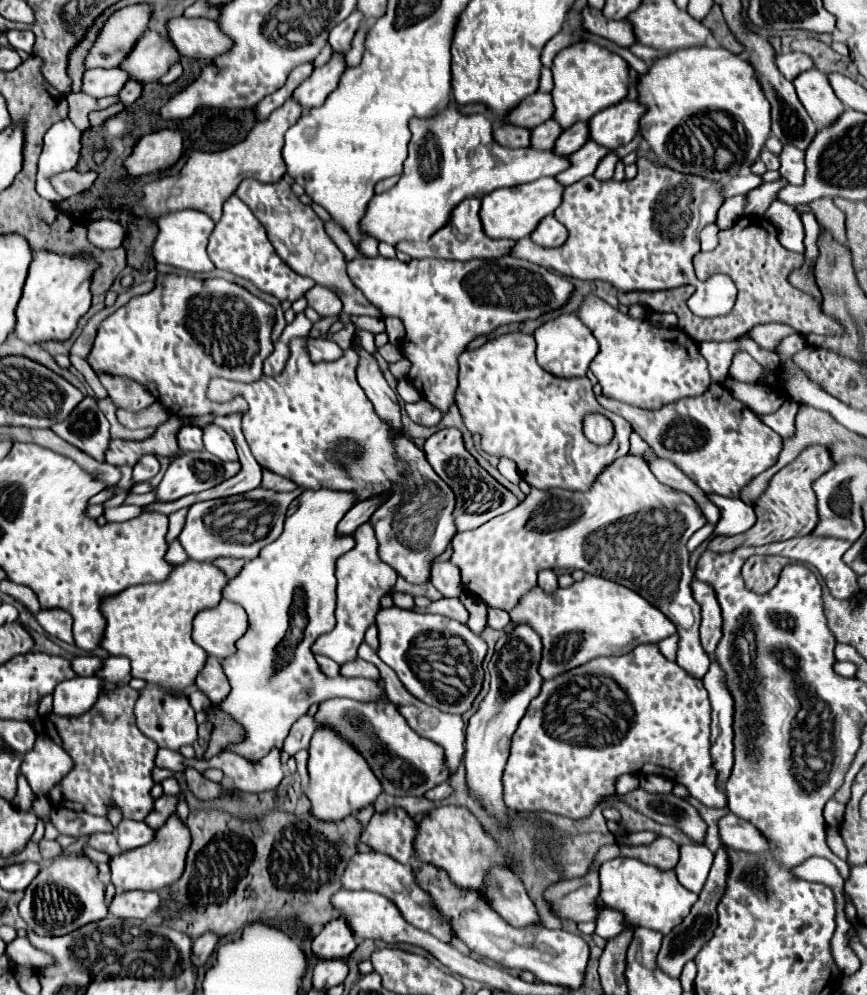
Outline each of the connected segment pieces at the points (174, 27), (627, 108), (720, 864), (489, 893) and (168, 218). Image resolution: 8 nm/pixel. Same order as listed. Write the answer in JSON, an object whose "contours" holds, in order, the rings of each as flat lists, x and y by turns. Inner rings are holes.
{"contours":[[[170,19,168,37,172,37,172,43,182,57,216,59,232,49,232,39,222,33,216,21,210,19]],[[624,99,590,119,590,139,614,151,636,137,644,113,646,107,640,101]],[[718,849,716,857,714,857,714,865,712,865,710,875,708,875,708,881,704,885,704,891,700,893,700,899,694,903,694,907,690,909,690,913,682,921,682,925,678,925,676,929,672,929,672,933,668,933,664,937,664,941,662,941,662,949,658,953,658,965,660,965,660,969,664,969,666,975,678,979,680,973,682,973,684,963,690,961,690,959,694,959,696,951,700,951,702,943,706,943,712,937,712,931,716,929,716,903,720,901,720,897,724,893,726,875,728,875,728,857,724,855,722,849]],[[494,867,486,879,484,893,492,909,512,927,530,927,540,923,536,907,522,881,518,881,508,869]],[[182,209,182,211,172,211,166,215,160,215,158,219,158,235,152,247,152,255,156,259,156,263,166,263,166,265,174,265,186,271,212,271,214,263,210,261,206,247,208,247,208,237,214,231,216,223,212,221,210,215,196,211,196,209]]]}

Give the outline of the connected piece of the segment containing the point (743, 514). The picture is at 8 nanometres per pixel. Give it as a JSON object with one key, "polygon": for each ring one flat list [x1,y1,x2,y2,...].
{"polygon":[[707,494,708,498,720,509,721,517,715,526,715,535,738,535,748,531,756,523,754,505,744,503,740,498,722,497]]}

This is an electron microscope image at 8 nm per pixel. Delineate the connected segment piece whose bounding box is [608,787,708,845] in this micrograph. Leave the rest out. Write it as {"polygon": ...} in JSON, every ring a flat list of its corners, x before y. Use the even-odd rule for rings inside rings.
{"polygon":[[638,787,636,791,632,791,624,797,614,795,608,801,614,801,614,799,628,801,632,807,636,807,646,817,650,817,658,823,664,823,664,825,674,825,692,843,704,845,708,825,702,821,698,811,686,799,676,797,676,795,652,795,652,793,646,793,642,787]]}

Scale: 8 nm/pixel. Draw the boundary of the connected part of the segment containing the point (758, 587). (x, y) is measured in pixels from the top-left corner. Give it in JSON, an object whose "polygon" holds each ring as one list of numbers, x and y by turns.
{"polygon":[[750,557,742,565,742,579,748,591,752,593,768,593,780,575,780,569,790,563,786,557]]}

